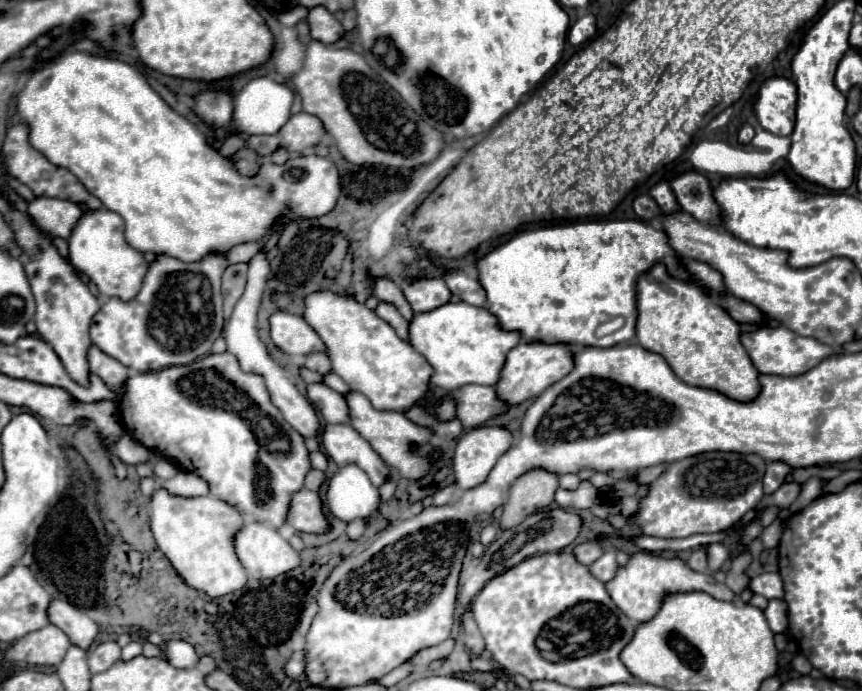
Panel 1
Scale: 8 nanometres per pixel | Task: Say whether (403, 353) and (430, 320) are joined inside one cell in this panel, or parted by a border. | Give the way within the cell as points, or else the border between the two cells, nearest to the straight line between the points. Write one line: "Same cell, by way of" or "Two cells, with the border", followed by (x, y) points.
Two cells, with the border (408, 341), (414, 347), (414, 350), (419, 351), (433, 368), (430, 386)

